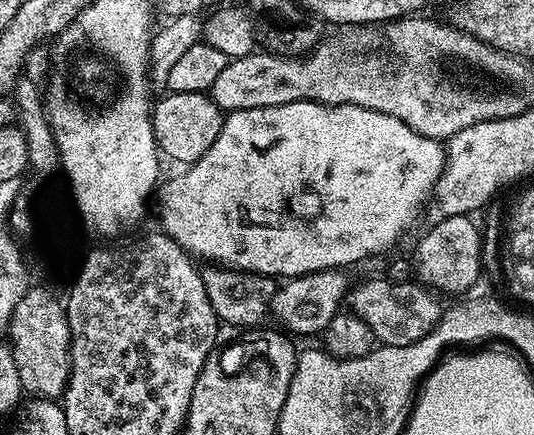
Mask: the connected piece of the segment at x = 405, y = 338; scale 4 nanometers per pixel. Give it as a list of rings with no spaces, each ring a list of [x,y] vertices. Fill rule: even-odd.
[[[373,277],[362,285],[354,284],[347,298],[348,304],[381,345],[407,347],[423,339],[423,335],[430,333],[441,322],[442,298],[434,290],[412,280],[394,281],[382,277]]]

